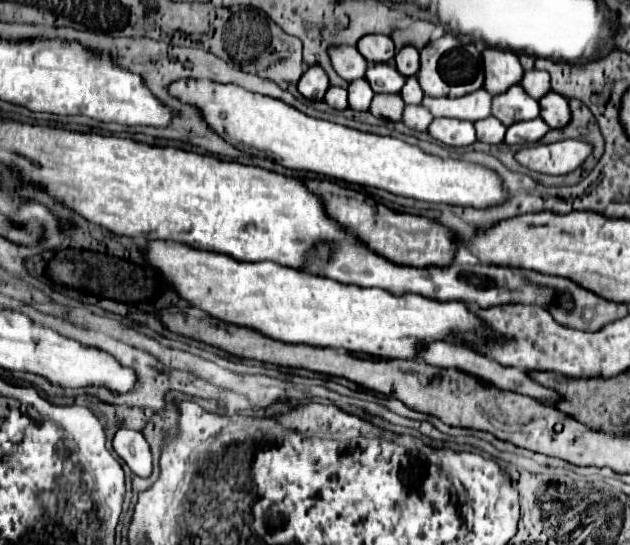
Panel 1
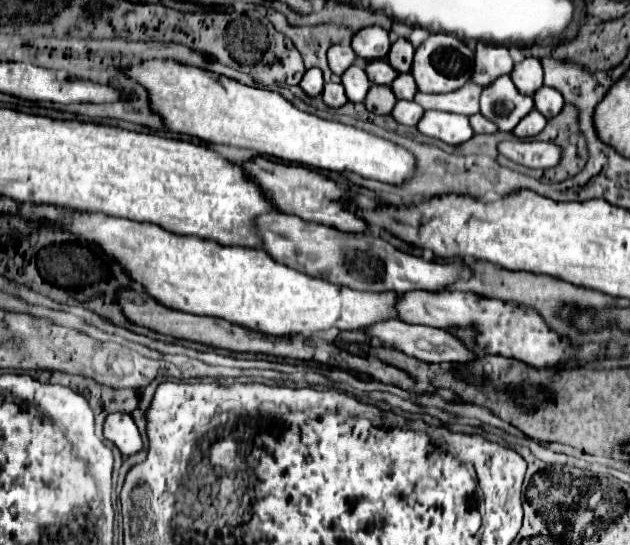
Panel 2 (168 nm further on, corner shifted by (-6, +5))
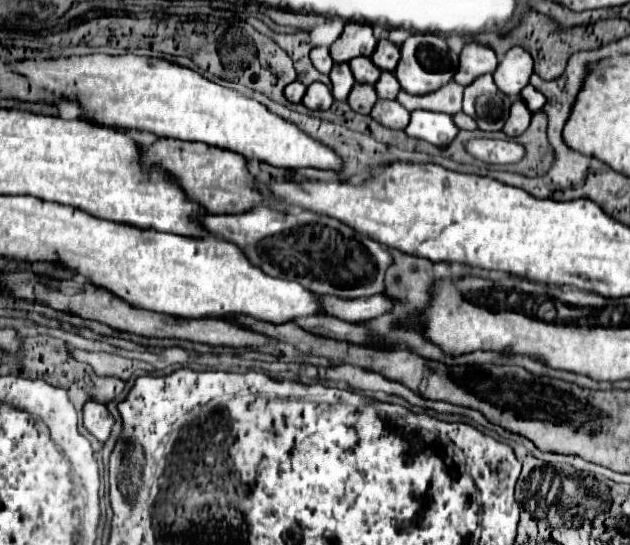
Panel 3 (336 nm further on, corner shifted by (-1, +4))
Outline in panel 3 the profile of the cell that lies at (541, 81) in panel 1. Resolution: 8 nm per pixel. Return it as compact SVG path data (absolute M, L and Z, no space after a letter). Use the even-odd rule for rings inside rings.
M509 49L505 57L499 61L493 81L499 87L501 93L509 93L509 97L517 97L523 89L523 85L529 83L529 77L533 73L533 61L531 55L525 49Z

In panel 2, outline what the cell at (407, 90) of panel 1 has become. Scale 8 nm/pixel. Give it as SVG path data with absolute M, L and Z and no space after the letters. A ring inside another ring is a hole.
M400 74L400 76L392 82L392 92L394 92L400 100L414 100L418 88L416 88L416 82L414 82L412 74Z

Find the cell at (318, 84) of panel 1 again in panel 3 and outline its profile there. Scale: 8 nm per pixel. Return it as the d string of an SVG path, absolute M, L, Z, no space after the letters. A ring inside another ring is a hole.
M293 81L291 85L287 85L287 89L283 91L283 95L285 95L285 99L287 101L291 101L291 103L299 103L301 101L301 97L305 95L305 85L301 85L299 81Z

